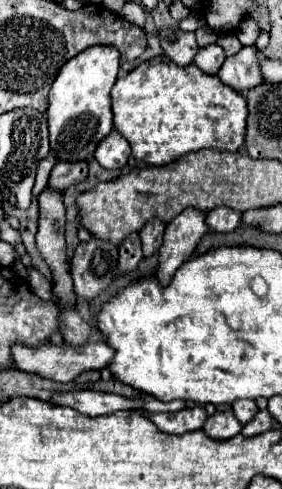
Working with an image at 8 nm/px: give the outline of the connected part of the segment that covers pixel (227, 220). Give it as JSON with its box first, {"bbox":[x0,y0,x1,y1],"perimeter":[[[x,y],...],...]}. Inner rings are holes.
{"bbox":[206,208,240,232],"perimeter":[[[214,208],[206,216],[206,224],[210,232],[232,232],[240,224],[240,212],[234,212],[232,208]]]}

